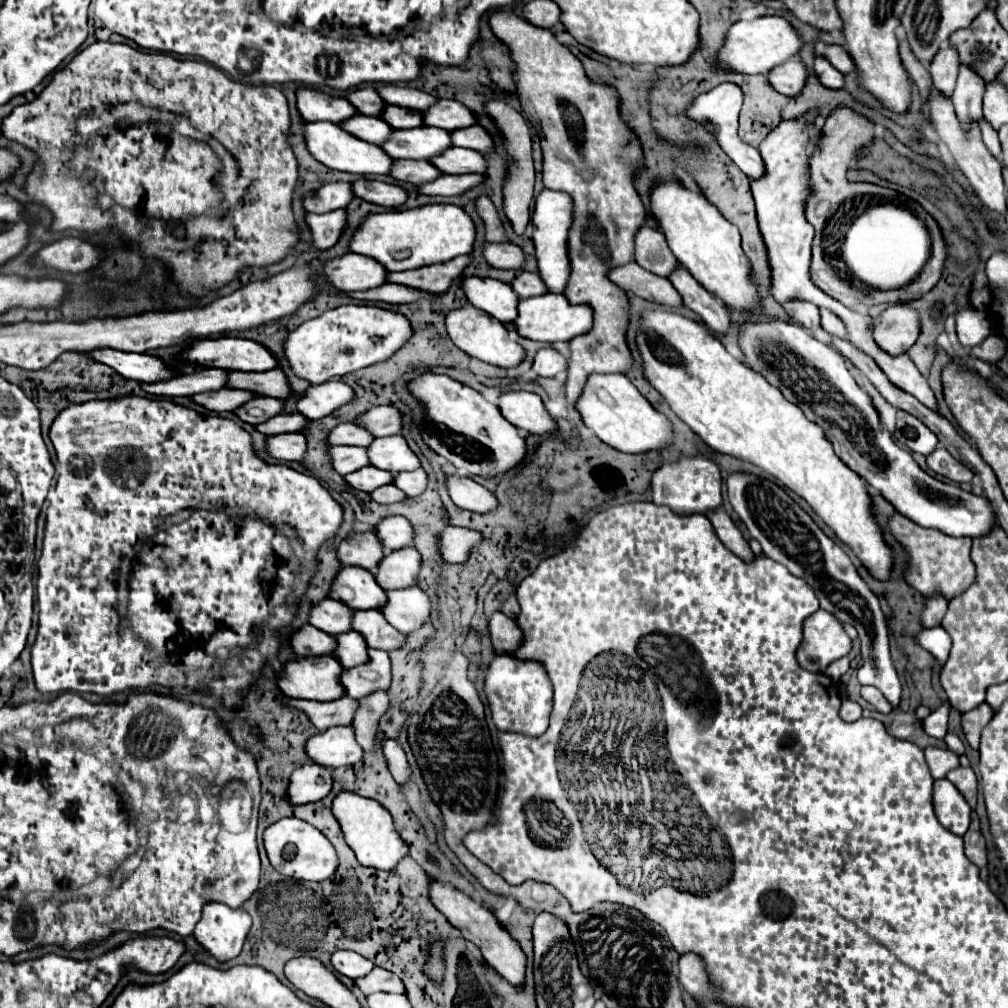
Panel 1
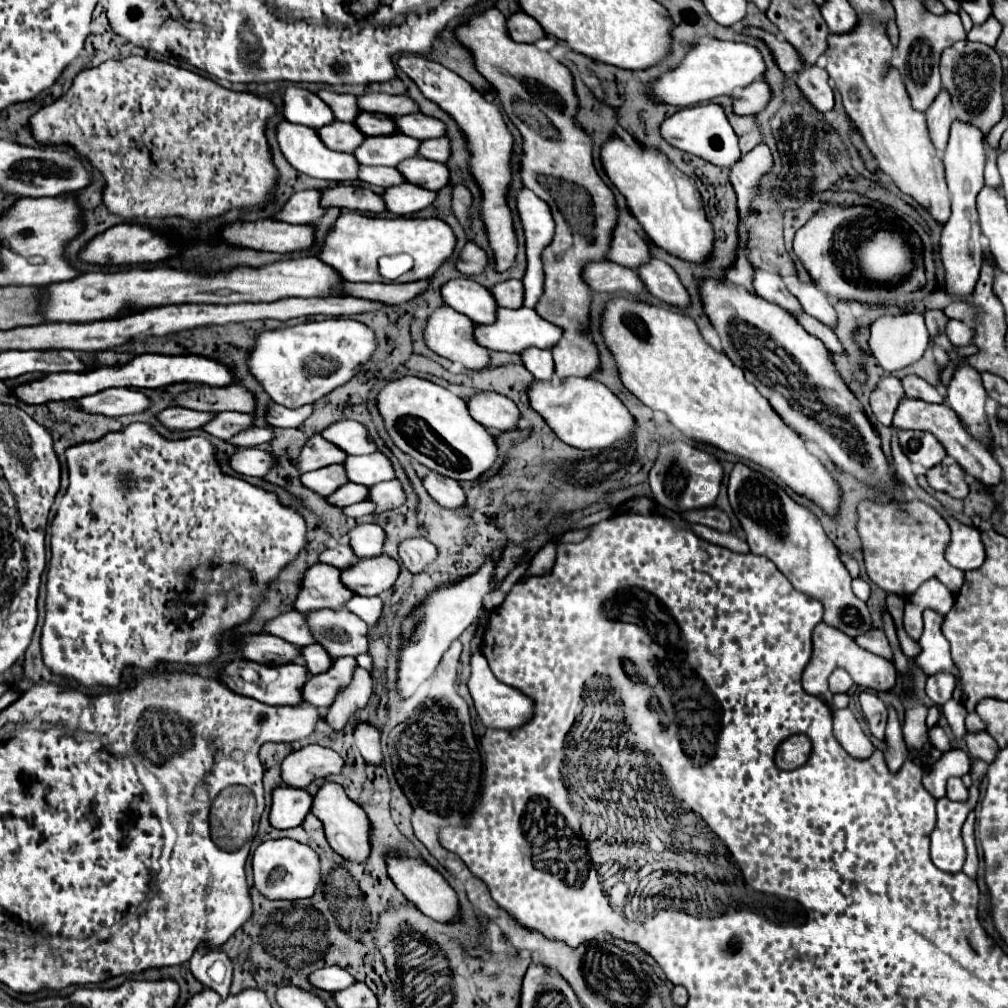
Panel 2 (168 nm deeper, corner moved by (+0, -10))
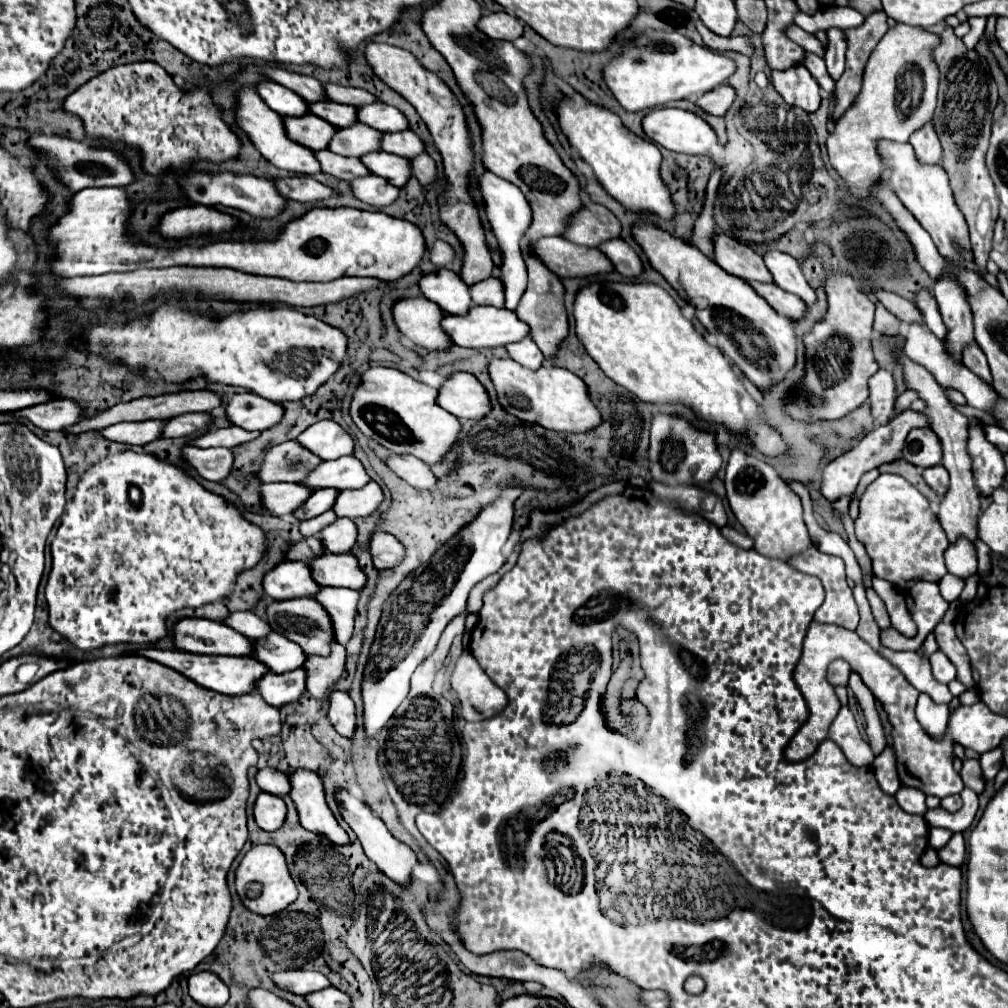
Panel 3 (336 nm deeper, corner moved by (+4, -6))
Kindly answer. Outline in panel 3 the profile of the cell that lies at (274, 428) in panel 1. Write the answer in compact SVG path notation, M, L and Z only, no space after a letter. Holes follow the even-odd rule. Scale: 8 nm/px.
M229 426L229 428L219 428L219 430L209 430L207 434L191 440L193 446L197 448L211 448L211 446L223 446L223 448L235 448L239 444L251 442L259 436L261 432L249 432L239 426Z

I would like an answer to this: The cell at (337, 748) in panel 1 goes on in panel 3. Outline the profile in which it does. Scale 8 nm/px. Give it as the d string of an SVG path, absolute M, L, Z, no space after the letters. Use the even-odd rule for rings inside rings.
M263 768L257 772L257 784L263 792L277 794L277 796L287 796L291 790L289 776L285 772L279 772L275 768Z

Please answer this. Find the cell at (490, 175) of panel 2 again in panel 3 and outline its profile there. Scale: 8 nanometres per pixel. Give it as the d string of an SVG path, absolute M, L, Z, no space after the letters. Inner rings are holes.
M371 42L367 46L365 54L367 54L367 60L369 60L373 72L389 88L399 92L403 98L407 98L415 106L415 110L419 112L419 116L423 118L427 128L431 130L437 150L443 156L443 166L445 166L445 174L447 174L447 190L443 194L441 218L465 246L463 270L459 272L459 276L463 276L463 280L469 286L473 286L479 280L489 278L495 264L491 260L491 252L489 252L489 246L485 240L485 230L483 230L483 224L479 218L479 206L475 204L475 200L469 194L469 178L475 168L475 152L473 152L473 142L471 142L469 124L467 124L463 106L459 104L459 100L455 98L451 88L435 72L427 70L411 52L397 48L397 46Z

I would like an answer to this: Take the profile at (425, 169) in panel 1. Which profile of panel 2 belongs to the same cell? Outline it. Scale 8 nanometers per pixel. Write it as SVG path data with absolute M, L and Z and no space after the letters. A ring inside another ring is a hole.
M361 166L357 176L359 180L381 186L381 188L389 188L389 186L405 182L405 178L399 174L397 168L387 168L387 166L385 168L383 166Z

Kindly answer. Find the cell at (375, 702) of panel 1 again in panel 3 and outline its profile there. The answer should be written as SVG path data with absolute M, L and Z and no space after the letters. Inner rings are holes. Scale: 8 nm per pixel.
M333 644L331 654L327 658L323 656L309 656L309 662L305 662L305 670L309 672L309 694L317 700L329 698L333 692L333 686L345 678L347 652L341 644Z

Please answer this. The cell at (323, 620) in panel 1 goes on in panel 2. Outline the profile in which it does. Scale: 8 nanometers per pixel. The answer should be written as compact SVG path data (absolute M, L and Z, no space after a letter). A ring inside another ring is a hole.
M295 610L269 620L269 624L263 626L263 632L273 634L273 636L277 636L289 644L297 644L297 646L309 646L315 642L313 634L309 632L309 628L305 624L305 616Z

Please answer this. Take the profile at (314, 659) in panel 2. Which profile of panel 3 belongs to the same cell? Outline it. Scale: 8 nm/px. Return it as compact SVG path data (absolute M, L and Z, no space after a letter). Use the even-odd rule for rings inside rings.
M269 634L265 640L255 640L257 644L257 658L261 658L263 664L269 664L271 672L285 674L293 672L297 668L303 668L307 662L307 654L301 646L293 644L283 634Z

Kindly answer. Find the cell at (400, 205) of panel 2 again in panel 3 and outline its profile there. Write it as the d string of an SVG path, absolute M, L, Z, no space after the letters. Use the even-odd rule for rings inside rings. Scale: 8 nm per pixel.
M365 176L365 178L353 180L351 186L353 186L353 194L359 200L363 200L375 208L385 208L385 206L393 204L401 194L401 188L395 188L381 176Z

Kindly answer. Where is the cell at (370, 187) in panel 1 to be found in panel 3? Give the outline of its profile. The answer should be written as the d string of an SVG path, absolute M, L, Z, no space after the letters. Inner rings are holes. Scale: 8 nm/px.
M293 176L293 178L277 178L275 180L277 188L281 190L281 194L285 194L285 198L289 200L297 200L297 202L321 202L325 198L331 196L339 196L337 190L317 182L313 176Z

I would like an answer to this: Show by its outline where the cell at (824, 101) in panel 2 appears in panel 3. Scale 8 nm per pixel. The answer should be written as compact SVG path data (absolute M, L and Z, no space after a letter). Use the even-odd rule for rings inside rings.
M803 64L781 72L773 70L771 82L783 100L791 106L803 108L805 112L815 112L821 104L821 88Z

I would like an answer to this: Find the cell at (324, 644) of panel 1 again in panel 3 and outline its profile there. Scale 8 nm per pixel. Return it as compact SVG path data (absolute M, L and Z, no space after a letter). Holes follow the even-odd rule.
M185 618L175 626L175 646L193 654L253 656L253 640L207 618Z

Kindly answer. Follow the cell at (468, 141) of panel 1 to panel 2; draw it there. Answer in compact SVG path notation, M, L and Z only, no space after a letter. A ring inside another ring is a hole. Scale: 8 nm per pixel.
M443 136L433 138L433 140L421 140L421 158L435 160L435 162L447 162L449 142Z

